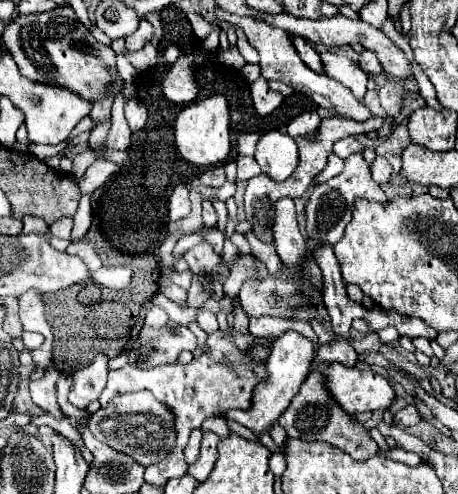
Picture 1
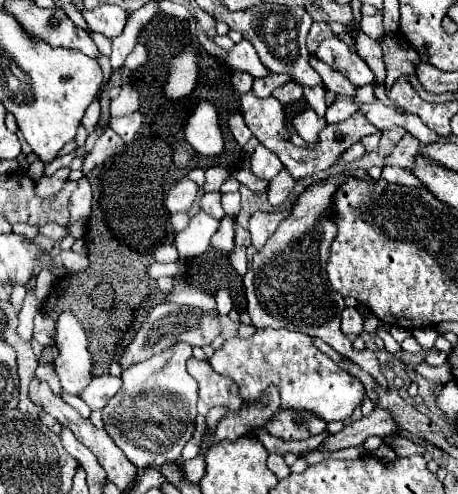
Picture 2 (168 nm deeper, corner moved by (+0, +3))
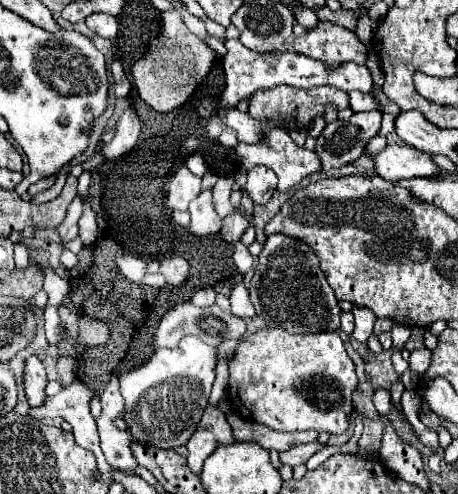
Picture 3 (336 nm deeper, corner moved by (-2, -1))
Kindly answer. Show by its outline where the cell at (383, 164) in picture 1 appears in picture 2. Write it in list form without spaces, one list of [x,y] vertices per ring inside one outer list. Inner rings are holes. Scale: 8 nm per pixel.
[[[384,166],[382,180],[390,182],[390,184],[402,184],[402,186],[420,186],[422,184],[416,176],[412,176],[410,172],[406,172],[402,168],[396,168],[396,166]]]

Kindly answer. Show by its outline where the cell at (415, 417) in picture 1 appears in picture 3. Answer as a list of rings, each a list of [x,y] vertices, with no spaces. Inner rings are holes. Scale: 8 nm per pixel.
[[[310,442],[310,444],[300,444],[300,446],[294,446],[286,452],[280,454],[280,462],[282,464],[288,464],[288,466],[298,466],[298,464],[306,464],[306,460],[318,452],[320,448],[324,448],[324,444],[318,444],[318,442]]]

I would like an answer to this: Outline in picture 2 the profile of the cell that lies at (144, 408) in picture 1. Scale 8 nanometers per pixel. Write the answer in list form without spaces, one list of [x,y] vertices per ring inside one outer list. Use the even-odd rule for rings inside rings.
[[[176,342],[172,348],[122,370],[122,388],[120,392],[106,404],[102,410],[104,416],[104,430],[116,442],[116,446],[126,454],[126,458],[136,468],[146,468],[150,464],[162,466],[168,460],[176,462],[182,458],[182,448],[190,440],[194,432],[194,418],[196,418],[196,400],[198,400],[198,384],[186,372],[186,360],[192,356],[192,346],[186,342]]]

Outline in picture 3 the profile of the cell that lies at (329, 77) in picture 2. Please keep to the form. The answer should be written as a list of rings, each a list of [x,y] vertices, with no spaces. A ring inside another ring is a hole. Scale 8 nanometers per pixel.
[[[350,92],[350,108],[354,112],[366,112],[366,110],[378,110],[378,104],[376,104],[372,94]]]

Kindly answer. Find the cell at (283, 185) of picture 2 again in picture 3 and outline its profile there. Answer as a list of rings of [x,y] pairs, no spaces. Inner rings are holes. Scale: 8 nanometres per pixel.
[[[266,128],[262,132],[262,140],[258,144],[238,144],[236,146],[236,154],[238,154],[238,160],[240,160],[241,166],[244,166],[246,170],[250,170],[257,165],[270,168],[276,174],[276,178],[278,178],[278,190],[280,192],[290,190],[292,186],[300,184],[300,180],[304,176],[320,170],[318,154],[314,150],[306,150],[306,148],[296,146],[292,142],[290,134],[284,132],[284,130],[278,130],[278,128]]]

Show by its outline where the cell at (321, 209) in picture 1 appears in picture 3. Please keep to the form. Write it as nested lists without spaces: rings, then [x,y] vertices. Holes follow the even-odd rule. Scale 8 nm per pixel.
[[[270,234],[264,250],[258,256],[258,266],[254,270],[254,276],[250,280],[250,300],[256,308],[256,314],[266,320],[268,326],[280,326],[294,334],[308,334],[308,332],[324,332],[324,330],[338,330],[340,328],[340,306],[334,296],[334,290],[328,286],[320,266],[318,258],[312,252],[310,246],[302,244],[300,240],[294,240],[284,234]]]

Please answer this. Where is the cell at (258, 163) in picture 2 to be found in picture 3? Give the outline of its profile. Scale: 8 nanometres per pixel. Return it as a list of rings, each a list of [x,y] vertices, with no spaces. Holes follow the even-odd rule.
[[[254,166],[252,170],[248,170],[244,192],[252,198],[254,204],[258,206],[266,204],[272,198],[274,190],[276,190],[276,176],[274,172],[270,172],[270,168]]]

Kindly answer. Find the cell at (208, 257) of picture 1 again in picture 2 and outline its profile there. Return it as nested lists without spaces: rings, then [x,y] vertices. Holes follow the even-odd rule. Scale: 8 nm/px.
[[[232,216],[222,218],[220,230],[212,236],[212,248],[222,252],[230,252],[234,248],[234,218]]]

